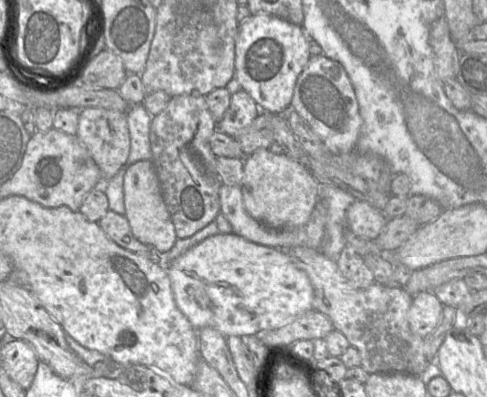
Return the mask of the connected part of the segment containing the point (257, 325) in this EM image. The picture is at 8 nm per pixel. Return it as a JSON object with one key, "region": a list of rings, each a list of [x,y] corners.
{"region":[[[217,233],[210,236],[187,250],[184,254],[176,258],[169,266],[167,271],[170,278],[170,284],[174,300],[178,309],[185,315],[190,324],[195,329],[211,327],[224,336],[245,336],[261,335],[264,332],[270,332],[279,329],[297,319],[299,316],[313,309],[314,290],[306,273],[299,269],[285,252],[277,248],[256,244],[238,236],[234,233]]]}

